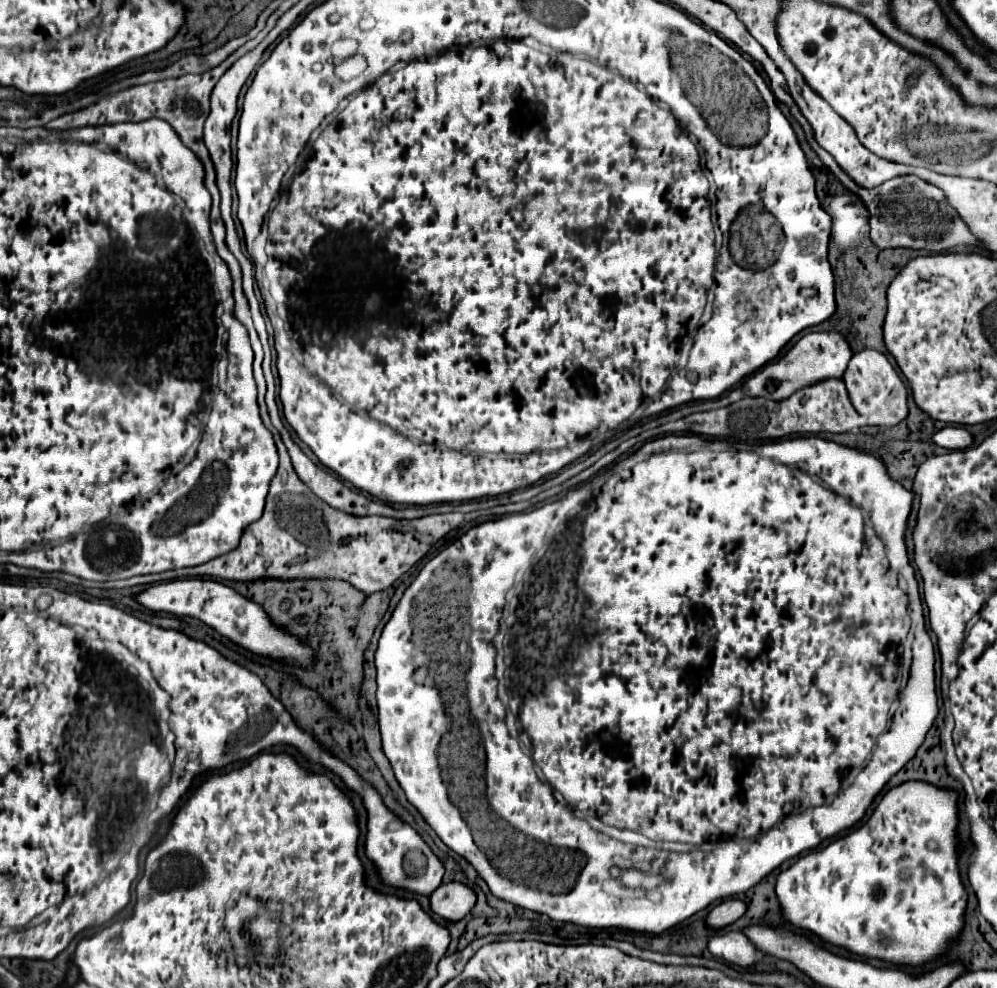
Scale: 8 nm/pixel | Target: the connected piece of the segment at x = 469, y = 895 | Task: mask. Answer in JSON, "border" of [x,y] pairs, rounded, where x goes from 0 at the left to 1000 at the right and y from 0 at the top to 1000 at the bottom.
{"border":[[[459,892],[443,894],[433,906],[431,906],[431,918],[437,926],[449,932],[459,932],[471,924],[471,920],[477,914],[477,904]]]}

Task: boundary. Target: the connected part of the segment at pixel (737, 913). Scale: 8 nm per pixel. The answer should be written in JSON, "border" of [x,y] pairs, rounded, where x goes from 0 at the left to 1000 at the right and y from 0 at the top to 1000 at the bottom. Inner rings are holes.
{"border":[[[732,910],[732,912],[718,916],[710,924],[708,932],[710,932],[712,938],[728,938],[728,936],[736,934],[738,930],[742,930],[746,924],[748,924],[748,914],[740,912],[740,910]]]}

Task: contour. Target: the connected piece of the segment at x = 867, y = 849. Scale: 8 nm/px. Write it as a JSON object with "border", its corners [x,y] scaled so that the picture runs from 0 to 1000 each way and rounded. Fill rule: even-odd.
{"border":[[[911,790],[911,793],[905,793],[905,795],[893,799],[887,805],[887,809],[879,815],[877,823],[873,825],[873,829],[865,837],[857,839],[855,843],[851,843],[847,847],[832,851],[826,859],[820,859],[820,861],[814,861],[814,863],[802,867],[792,880],[788,880],[780,886],[778,906],[780,906],[780,912],[782,912],[782,918],[786,922],[788,932],[802,938],[802,940],[810,940],[810,942],[822,946],[822,950],[826,950],[835,956],[847,959],[847,961],[851,961],[859,967],[865,967],[865,969],[887,971],[887,973],[895,973],[895,975],[903,975],[903,977],[923,977],[931,971],[945,967],[951,959],[951,952],[961,948],[961,944],[967,936],[967,920],[969,920],[969,910],[971,910],[969,900],[963,894],[963,886],[961,886],[961,878],[959,878],[959,833],[961,833],[959,809],[961,809],[959,803],[935,797],[935,795],[925,793],[925,790]]]}

